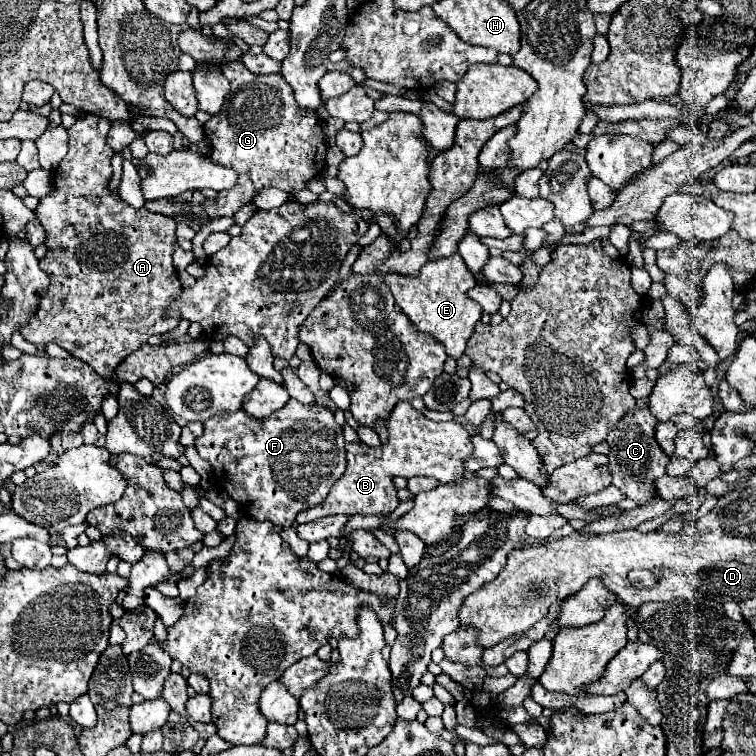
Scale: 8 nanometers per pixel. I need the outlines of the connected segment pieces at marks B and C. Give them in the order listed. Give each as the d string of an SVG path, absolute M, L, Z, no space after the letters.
M398 402L388 420L388 444L370 448L366 444L346 444L346 472L334 484L334 490L326 496L326 502L298 514L296 522L306 524L334 514L390 514L398 506L396 486L392 476L432 476L438 482L456 482L462 478L462 460L470 458L472 446L468 442L468 430L456 420L432 422L422 412L414 410L410 402Z
M646 406L638 408L636 412L626 414L606 436L606 442L610 444L608 452L608 470L612 476L612 486L620 488L626 498L634 500L638 506L658 498L654 490L654 480L666 474L668 456L662 454L662 450L656 446L654 440L654 426L656 418L648 412Z

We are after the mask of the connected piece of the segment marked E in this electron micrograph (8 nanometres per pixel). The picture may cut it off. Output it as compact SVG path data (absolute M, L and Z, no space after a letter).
M452 254L436 262L428 262L414 278L388 274L384 282L388 284L396 304L410 318L410 322L416 326L418 332L436 338L436 342L440 342L446 348L446 354L452 356L454 360L458 360L464 354L474 324L482 316L482 308L478 306L478 302L466 298L466 290L470 286L476 286L476 282L472 272L462 262L462 258L458 258L458 254Z

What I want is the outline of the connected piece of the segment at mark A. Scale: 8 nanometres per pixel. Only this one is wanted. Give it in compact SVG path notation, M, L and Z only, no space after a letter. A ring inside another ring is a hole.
M86 114L68 128L70 150L54 170L52 192L38 202L36 220L46 230L46 258L40 262L50 276L50 286L42 296L34 316L20 328L22 336L40 346L54 342L72 356L90 364L102 378L114 378L116 366L134 350L138 350L150 336L164 334L178 326L174 318L166 318L168 300L182 290L178 272L172 266L172 252L176 244L176 222L170 216L136 210L122 202L118 194L110 194L108 182L112 178L110 160L114 150L106 144L110 120Z

